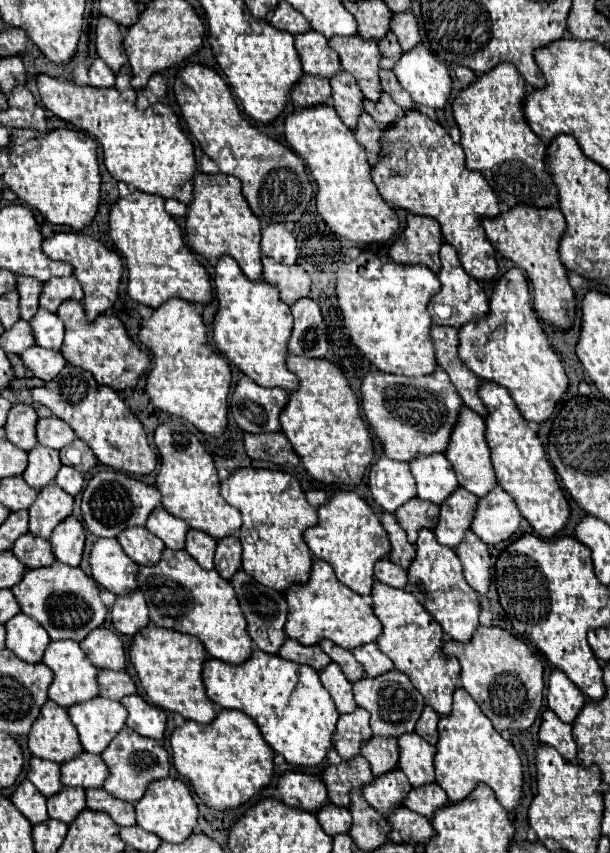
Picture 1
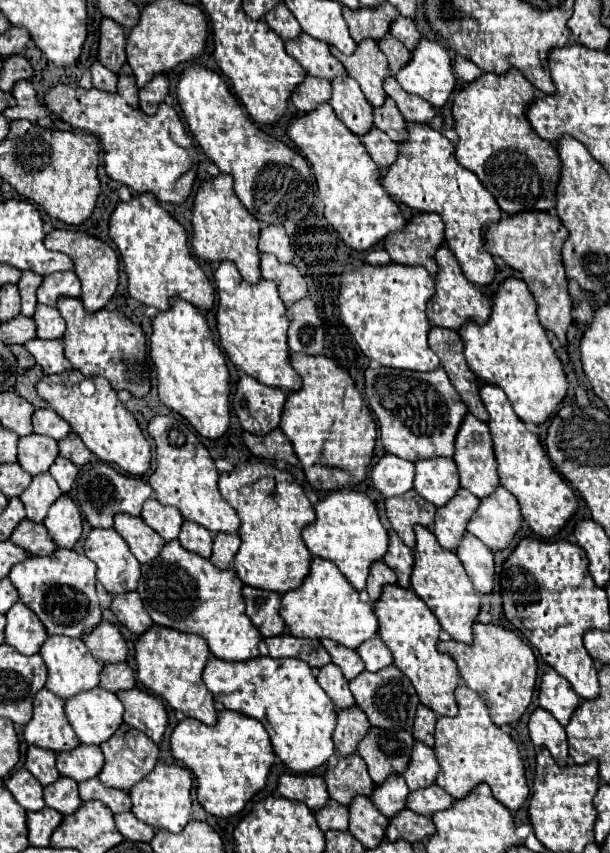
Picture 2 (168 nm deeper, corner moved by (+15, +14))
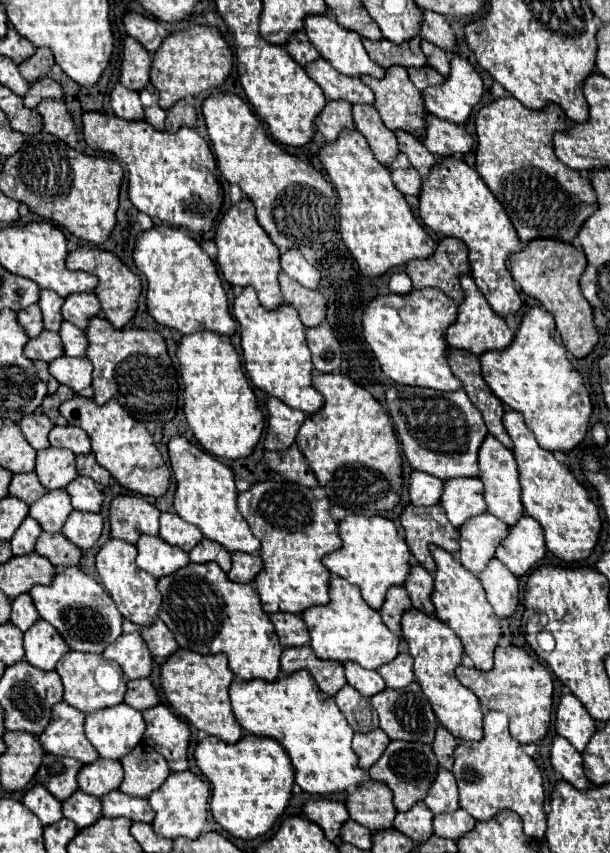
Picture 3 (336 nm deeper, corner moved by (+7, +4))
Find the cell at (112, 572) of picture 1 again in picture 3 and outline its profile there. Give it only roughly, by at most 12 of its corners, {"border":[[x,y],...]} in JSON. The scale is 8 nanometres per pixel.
{"border":[[108,540],[96,554],[102,586],[124,618],[150,624],[156,578],[136,566],[134,544]]}

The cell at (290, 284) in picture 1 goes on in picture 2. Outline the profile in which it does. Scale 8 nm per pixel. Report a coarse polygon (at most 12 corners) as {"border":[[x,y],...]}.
{"border":[[262,254],[264,280],[278,284],[286,304],[308,296],[306,280],[294,264]]}

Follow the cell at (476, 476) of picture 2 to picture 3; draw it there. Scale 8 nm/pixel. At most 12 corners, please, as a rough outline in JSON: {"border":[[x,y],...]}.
{"border":[[488,434],[478,452],[488,512],[524,514],[512,452]]}

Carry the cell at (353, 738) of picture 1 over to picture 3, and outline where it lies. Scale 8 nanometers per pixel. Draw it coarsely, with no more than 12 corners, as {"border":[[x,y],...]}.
{"border":[[380,730],[354,734],[352,750],[364,772],[382,756],[390,738]]}

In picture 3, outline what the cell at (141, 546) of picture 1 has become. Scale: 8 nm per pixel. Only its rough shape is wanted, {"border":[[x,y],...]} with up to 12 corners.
{"border":[[140,536],[136,564],[154,578],[190,562],[158,536]]}

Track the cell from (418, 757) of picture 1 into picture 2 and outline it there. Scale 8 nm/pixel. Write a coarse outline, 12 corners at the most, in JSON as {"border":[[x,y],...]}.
{"border":[[422,742],[404,772],[410,790],[436,784],[440,764]]}

